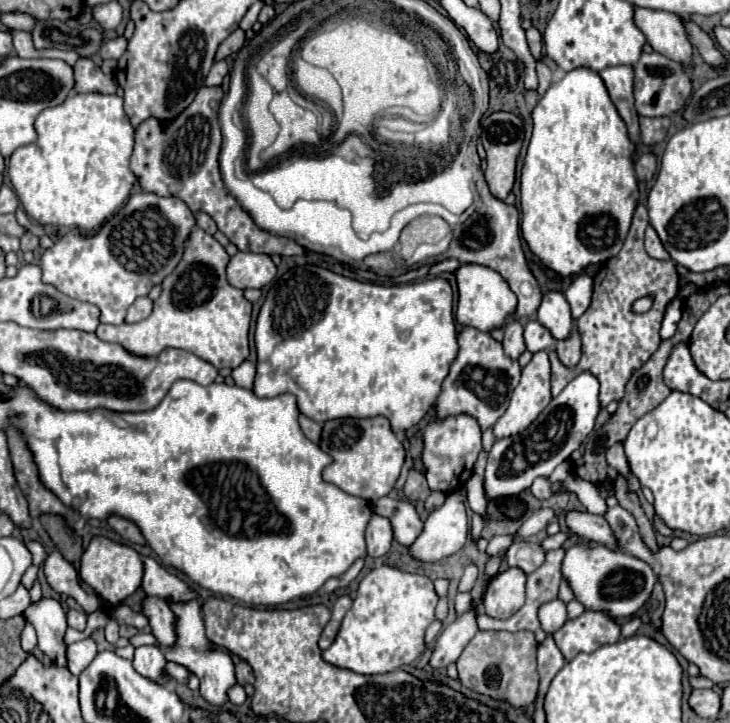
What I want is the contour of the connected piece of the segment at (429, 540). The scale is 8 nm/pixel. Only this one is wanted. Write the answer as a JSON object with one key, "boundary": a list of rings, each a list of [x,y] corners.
{"boundary":[[[466,491],[452,493],[442,507],[428,515],[420,539],[410,547],[412,557],[418,561],[440,561],[464,545],[470,531],[464,497]]]}

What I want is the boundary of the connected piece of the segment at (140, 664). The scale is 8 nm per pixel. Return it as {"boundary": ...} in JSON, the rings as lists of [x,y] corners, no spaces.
{"boundary":[[[150,645],[136,647],[132,665],[140,675],[144,675],[156,683],[168,681],[168,679],[160,679],[160,667],[164,667],[164,653],[158,647],[150,647]]]}

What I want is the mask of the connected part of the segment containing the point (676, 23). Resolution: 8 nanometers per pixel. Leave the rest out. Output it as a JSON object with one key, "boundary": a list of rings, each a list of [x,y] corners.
{"boundary":[[[634,7],[634,25],[644,33],[646,43],[654,51],[690,67],[692,45],[686,35],[684,17],[672,15],[668,11]]]}

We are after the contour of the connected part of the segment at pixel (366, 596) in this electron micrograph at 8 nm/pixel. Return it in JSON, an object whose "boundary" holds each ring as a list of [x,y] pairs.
{"boundary":[[[388,565],[376,567],[360,581],[354,605],[346,613],[334,643],[322,653],[322,657],[336,667],[362,675],[400,669],[424,653],[424,633],[434,621],[436,603],[438,595],[426,575],[404,573]]]}

